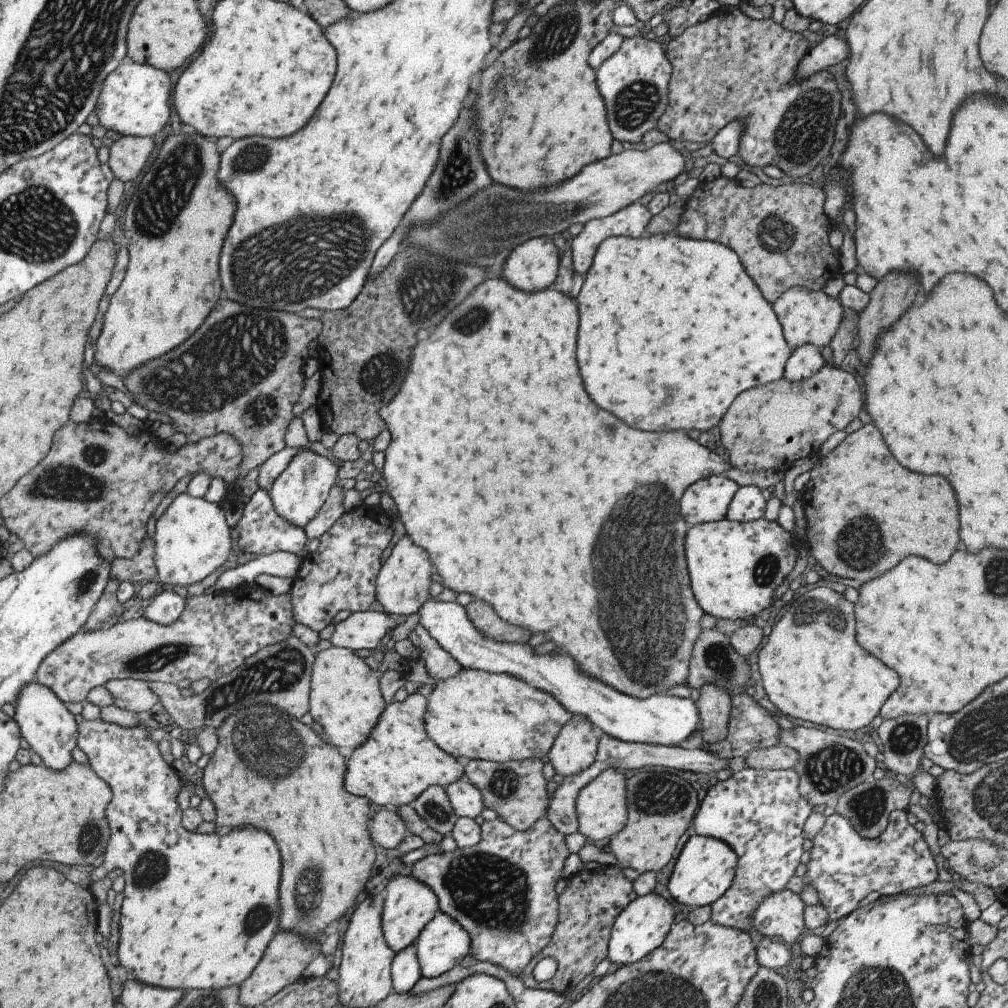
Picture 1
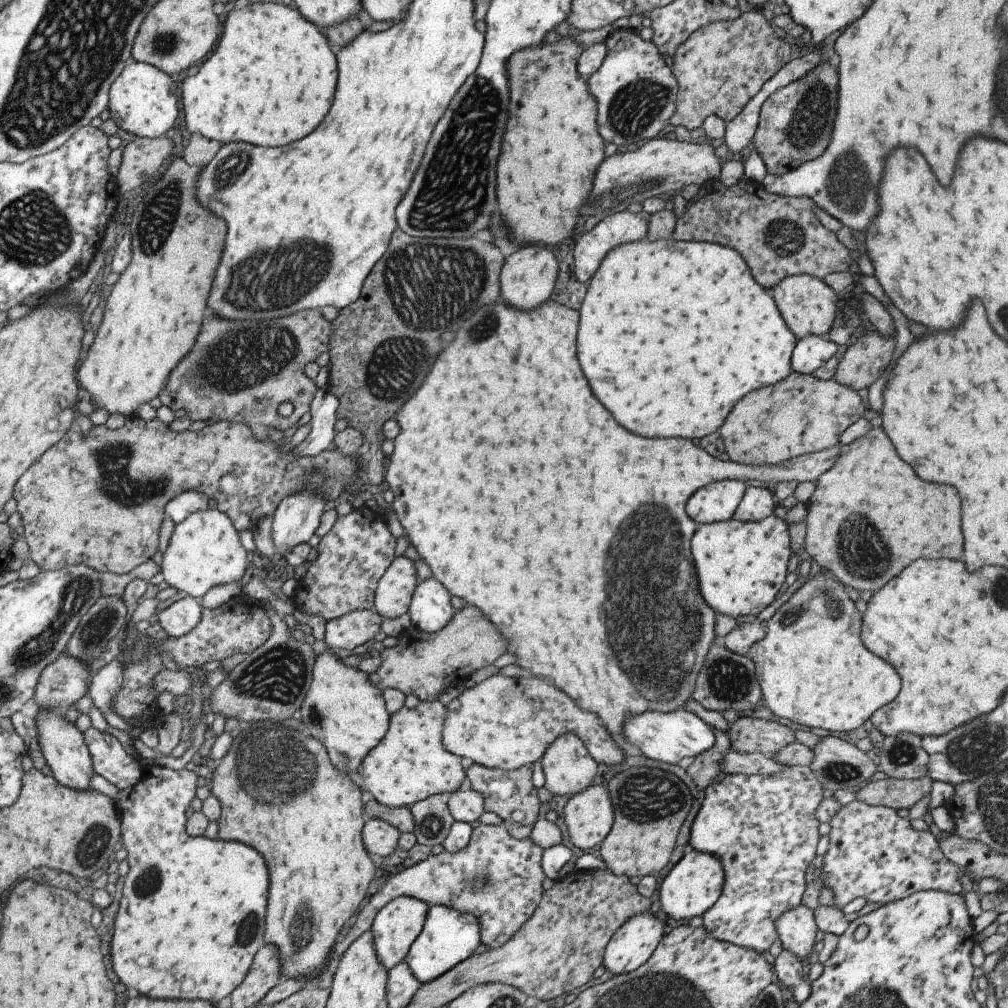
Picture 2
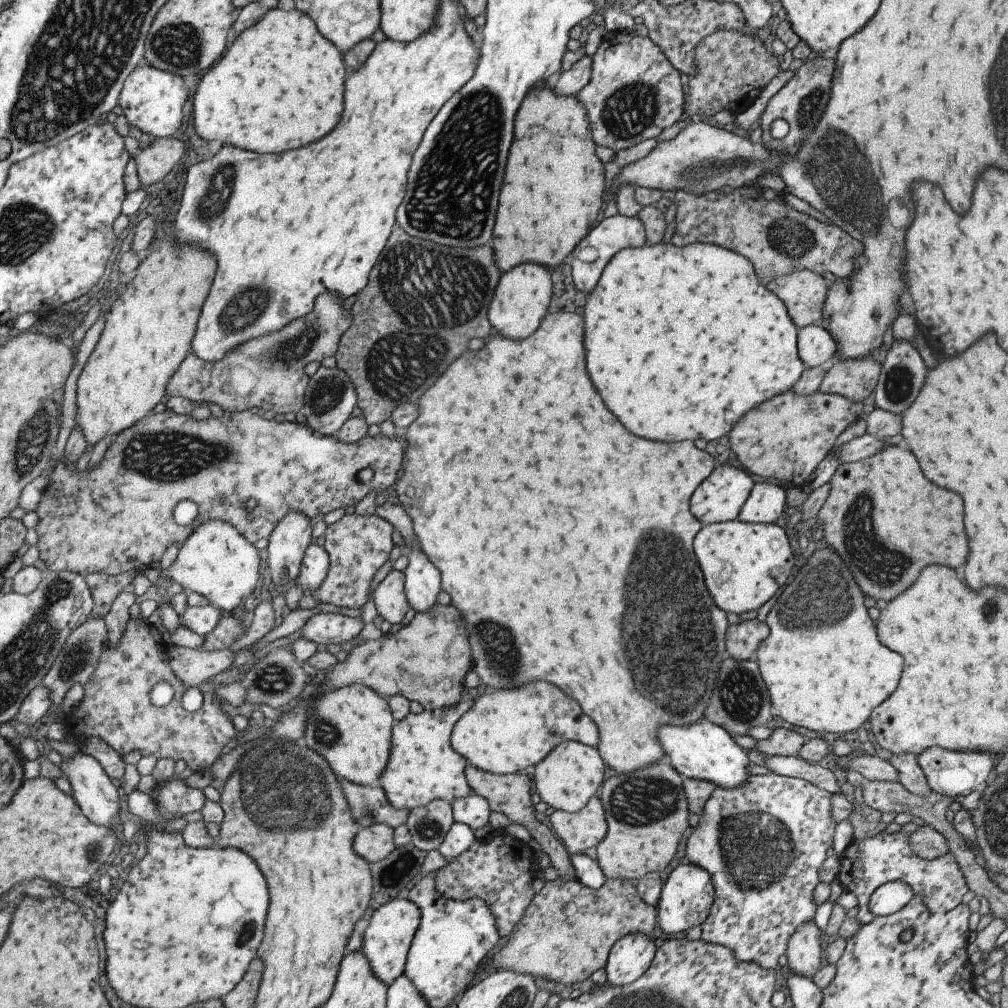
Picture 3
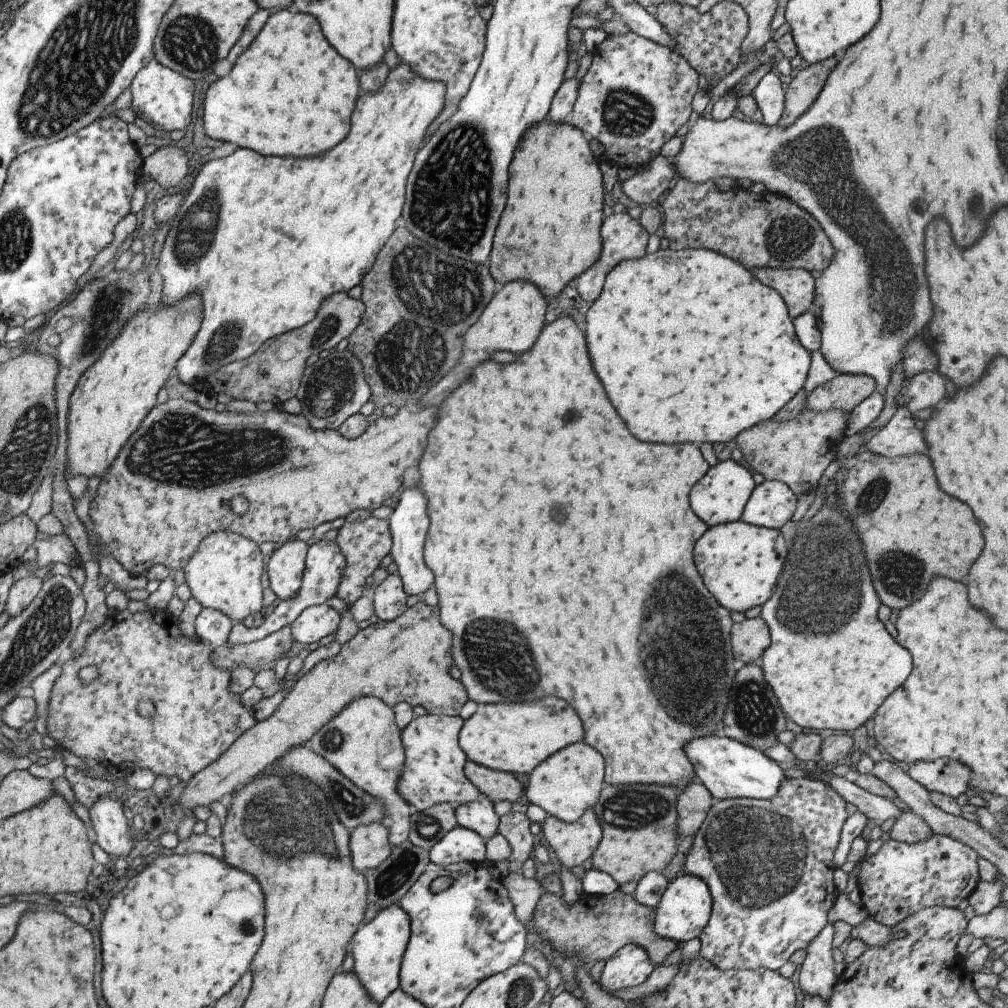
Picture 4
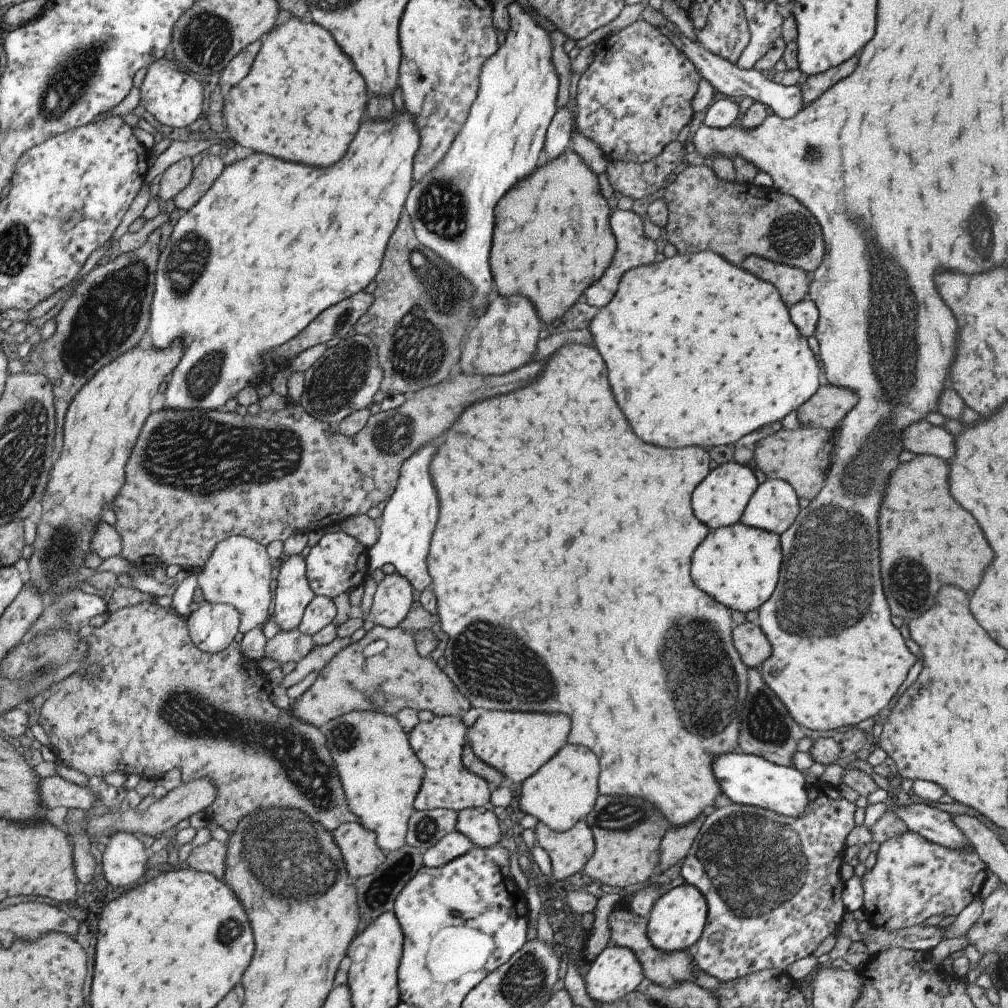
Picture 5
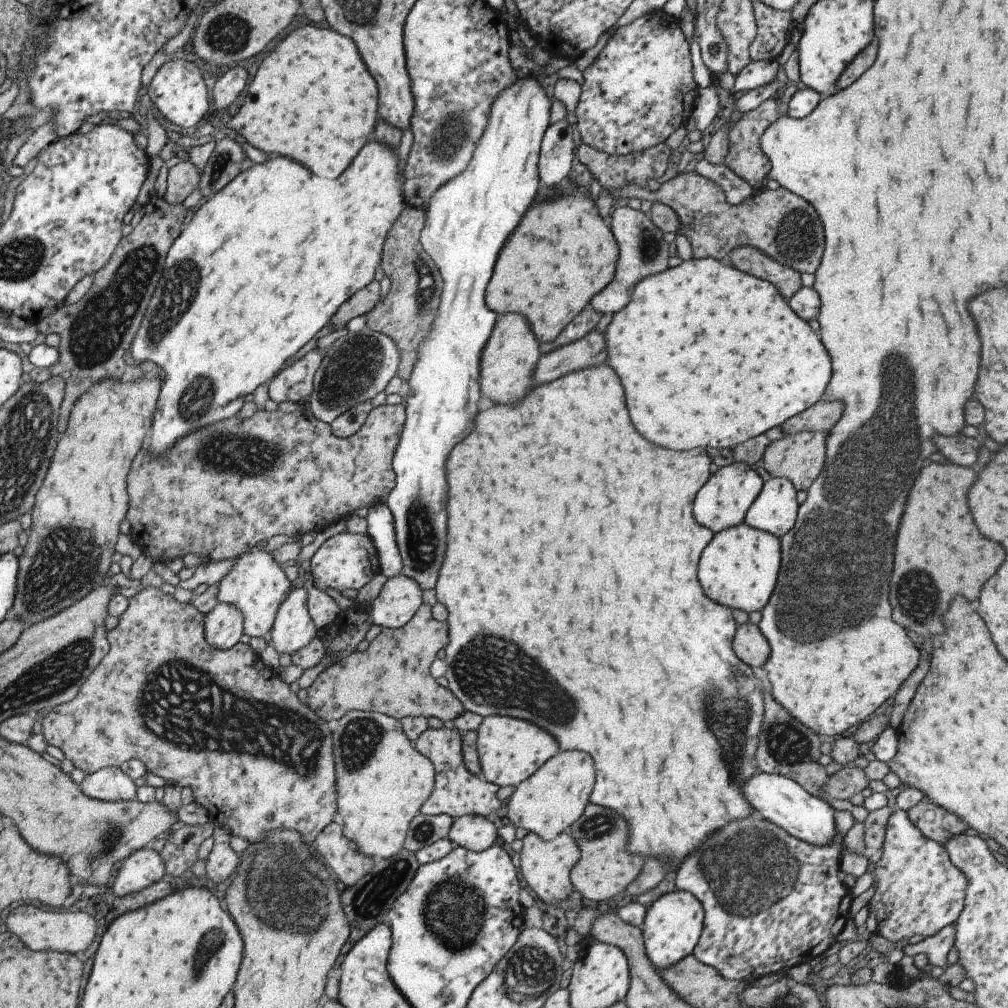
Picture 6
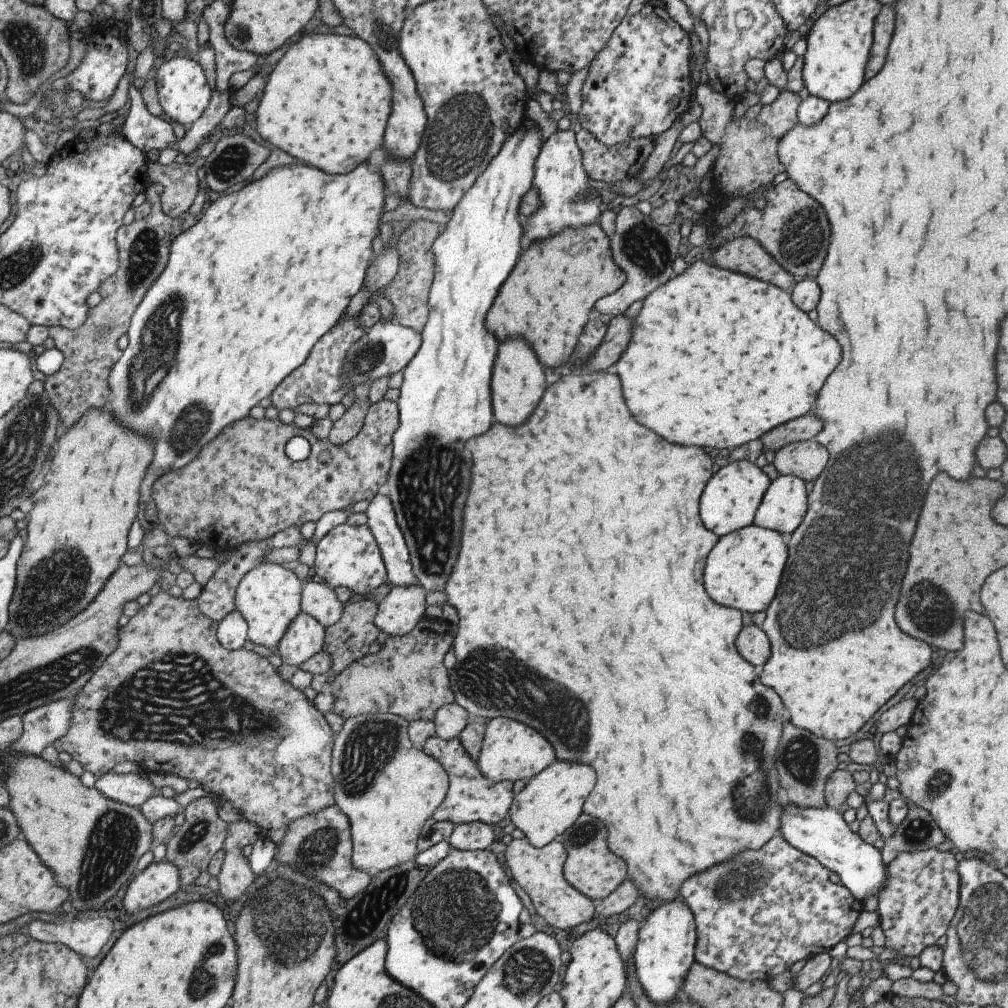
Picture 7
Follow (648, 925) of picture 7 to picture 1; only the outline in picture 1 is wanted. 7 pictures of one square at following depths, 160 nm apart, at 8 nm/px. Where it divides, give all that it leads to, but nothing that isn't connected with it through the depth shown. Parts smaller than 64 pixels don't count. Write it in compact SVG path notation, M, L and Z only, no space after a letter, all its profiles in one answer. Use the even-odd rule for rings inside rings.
M692 835L683 844L668 878L667 890L673 901L685 906L705 906L717 900L731 884L736 865L736 854L722 840Z

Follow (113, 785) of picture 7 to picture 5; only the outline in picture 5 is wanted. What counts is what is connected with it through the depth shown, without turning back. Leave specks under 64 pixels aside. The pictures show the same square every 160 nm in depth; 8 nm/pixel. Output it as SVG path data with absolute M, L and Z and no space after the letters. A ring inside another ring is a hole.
M57 774L43 777L38 789L42 806L53 810L61 806L87 810L93 806L93 799L96 797L91 788L76 785Z

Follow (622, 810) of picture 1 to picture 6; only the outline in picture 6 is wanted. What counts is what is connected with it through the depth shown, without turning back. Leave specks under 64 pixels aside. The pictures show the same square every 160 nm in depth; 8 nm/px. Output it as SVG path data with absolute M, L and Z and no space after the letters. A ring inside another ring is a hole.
M567 831L559 833L551 840L543 840L535 833L528 832L522 838L523 846L519 852L521 874L529 888L535 892L536 897L552 906L559 906L573 891L569 878L570 870L578 862L580 850L575 839Z

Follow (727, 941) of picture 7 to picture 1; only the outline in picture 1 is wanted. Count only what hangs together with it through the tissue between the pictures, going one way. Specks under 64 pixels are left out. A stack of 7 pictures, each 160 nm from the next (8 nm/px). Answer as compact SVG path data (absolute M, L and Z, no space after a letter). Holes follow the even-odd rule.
M745 767L740 771L732 772L726 780L717 781L705 792L704 798L698 804L694 817L693 828L697 835L713 837L725 842L736 854L737 860L734 868L734 877L729 888L711 904L709 920L718 925L735 927L740 931L748 930L752 926L752 914L758 902L769 893L785 888L785 883L791 876L795 867L800 864L799 857L803 854L801 836L803 822L815 809L797 792L797 773L793 768L776 771L754 769Z

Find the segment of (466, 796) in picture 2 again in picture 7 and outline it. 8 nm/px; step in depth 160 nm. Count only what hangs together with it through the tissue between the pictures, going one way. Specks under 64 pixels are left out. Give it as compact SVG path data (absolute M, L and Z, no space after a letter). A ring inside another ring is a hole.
M470 822L454 825L448 843L460 851L485 851L494 840L491 825L480 822Z

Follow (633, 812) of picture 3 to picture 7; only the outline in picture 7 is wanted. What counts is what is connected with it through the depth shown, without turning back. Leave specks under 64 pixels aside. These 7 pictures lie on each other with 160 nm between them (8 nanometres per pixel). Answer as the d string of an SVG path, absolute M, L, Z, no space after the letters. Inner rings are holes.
M583 812L558 838L566 850L566 859L562 868L564 879L575 890L594 902L611 894L611 891L627 878L625 862L607 850L605 838L607 838L605 824Z

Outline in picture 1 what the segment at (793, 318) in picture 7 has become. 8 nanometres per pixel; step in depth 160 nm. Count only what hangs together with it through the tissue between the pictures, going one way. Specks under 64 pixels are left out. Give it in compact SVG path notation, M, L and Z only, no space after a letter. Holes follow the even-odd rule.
M661 233L656 235L644 234L633 238L628 236L614 236L603 239L596 248L593 260L583 286L576 296L576 307L579 310L579 328L577 328L577 366L583 378L583 388L589 398L599 406L615 414L631 428L639 430L709 430L715 426L733 398L743 392L745 388L767 384L782 378L784 364L791 354L791 350L782 335L782 328L769 304L759 292L751 278L741 268L737 254L725 245L705 239L688 239L675 233Z

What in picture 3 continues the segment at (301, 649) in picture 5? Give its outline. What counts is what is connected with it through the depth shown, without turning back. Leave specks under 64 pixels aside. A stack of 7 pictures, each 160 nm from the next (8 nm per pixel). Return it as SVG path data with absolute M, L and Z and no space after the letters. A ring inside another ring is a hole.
M173 646L169 653L171 672L185 690L212 680L215 674L226 670L234 658L228 649L199 651Z

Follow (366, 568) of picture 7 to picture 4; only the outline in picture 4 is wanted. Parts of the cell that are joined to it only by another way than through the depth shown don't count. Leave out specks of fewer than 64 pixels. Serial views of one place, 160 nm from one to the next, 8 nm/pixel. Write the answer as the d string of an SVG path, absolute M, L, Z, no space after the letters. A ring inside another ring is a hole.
M321 539L320 541L311 544L306 548L302 579L298 591L291 596L291 598L279 599L279 603L272 606L264 614L264 621L261 626L257 628L249 628L239 622L233 623L232 627L229 629L226 644L238 645L265 638L268 634L283 628L285 625L290 625L295 618L297 618L298 613L300 613L304 608L327 602L327 600L335 594L335 589L338 587L343 569L344 558L334 542Z

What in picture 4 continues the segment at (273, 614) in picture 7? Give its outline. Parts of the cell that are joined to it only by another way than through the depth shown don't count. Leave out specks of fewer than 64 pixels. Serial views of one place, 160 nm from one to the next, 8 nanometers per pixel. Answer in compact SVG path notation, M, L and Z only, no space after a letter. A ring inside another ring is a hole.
M215 531L202 540L181 569L184 583L193 598L203 607L220 610L235 623L241 622L248 614L263 610L259 578L263 574L264 564L258 545L252 540L231 531Z

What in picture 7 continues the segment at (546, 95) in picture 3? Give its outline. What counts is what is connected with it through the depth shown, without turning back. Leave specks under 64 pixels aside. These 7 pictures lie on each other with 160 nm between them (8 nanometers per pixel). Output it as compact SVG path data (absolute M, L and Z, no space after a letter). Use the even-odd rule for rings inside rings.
M599 224L563 228L557 236L531 242L517 258L507 280L499 285L484 323L499 340L523 336L541 365L564 363L575 346L577 332L585 326L593 302L615 292L625 280L615 264L608 236Z

